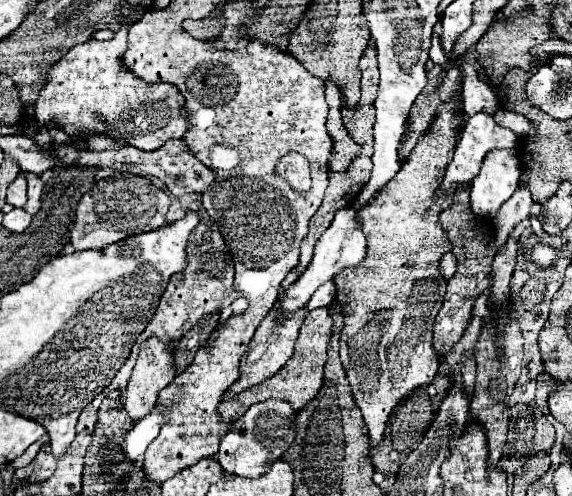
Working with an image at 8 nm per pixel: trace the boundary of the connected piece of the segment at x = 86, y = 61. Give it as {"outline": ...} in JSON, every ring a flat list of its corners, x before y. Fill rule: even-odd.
{"outline":[[121,22,117,34,111,40,87,40,85,44,77,44,71,50,63,54,59,62,55,62,49,72,47,80,39,92,37,104,35,104,35,118,41,124,57,124,61,126,69,136,85,136,87,132,97,134,109,134,113,140,127,142,129,146,141,148,141,150,157,150,171,138,183,138,189,128,189,116,185,108,185,98,173,84,147,84,137,78,133,78,123,66,121,66,121,54,127,46,127,30,129,24],[95,114,103,114,103,122,95,118]]}

